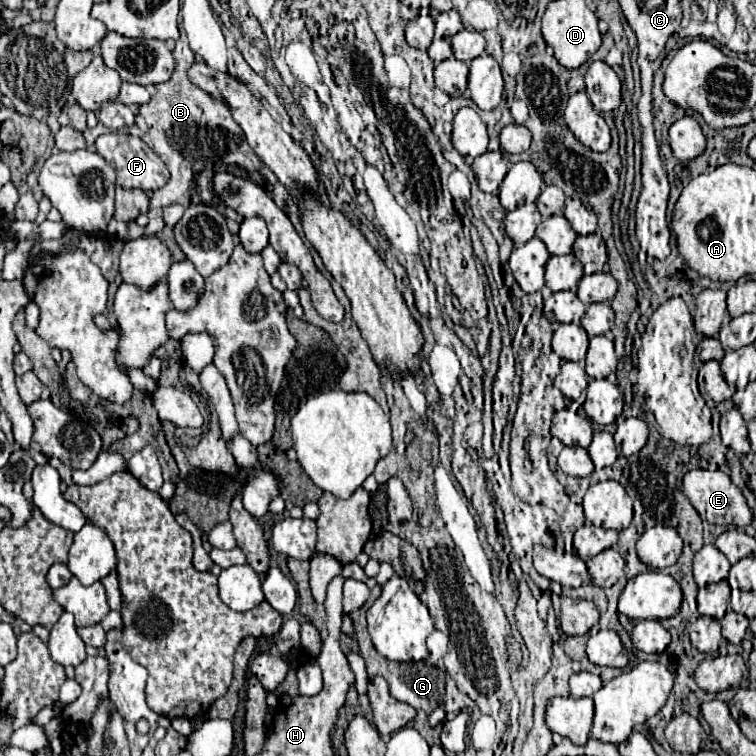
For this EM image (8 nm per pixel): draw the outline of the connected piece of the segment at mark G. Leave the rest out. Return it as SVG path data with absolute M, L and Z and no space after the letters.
M376 586L376 588L372 590L370 600L368 600L360 610L356 610L356 612L350 614L352 620L354 620L354 632L356 632L358 646L360 646L360 656L362 656L364 662L366 662L368 678L370 678L370 680L372 680L374 676L384 676L386 682L388 682L388 686L390 686L390 696L396 698L396 700L400 700L400 702L410 704L412 708L416 708L418 714L416 714L416 718L414 718L410 724L412 724L424 738L432 740L432 738L434 738L434 732L432 732L430 726L428 726L428 714L430 714L436 706L442 704L442 698L444 698L444 672L442 672L440 668L430 666L428 662L408 662L408 664L390 662L390 660L382 658L382 656L374 650L374 644L372 644L368 632L366 632L366 612L368 612L368 608L372 606L372 602L376 600L378 590L380 590L380 588Z

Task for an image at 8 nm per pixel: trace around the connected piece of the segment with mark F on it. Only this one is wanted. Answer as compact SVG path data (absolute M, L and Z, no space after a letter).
M108 132L98 136L96 140L96 152L102 156L102 152L106 150L108 160L116 164L116 184L122 188L140 188L144 192L154 192L162 186L166 186L166 182L170 180L170 172L166 170L166 164L162 162L162 158L158 158L158 154L154 154L140 138L134 138L130 134L118 134L118 132Z

